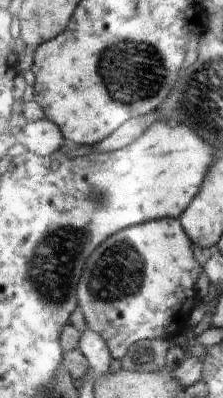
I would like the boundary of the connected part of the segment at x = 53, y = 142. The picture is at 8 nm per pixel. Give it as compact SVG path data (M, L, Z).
M46 118L28 123L21 128L19 136L28 151L41 157L50 156L64 144L59 128Z

